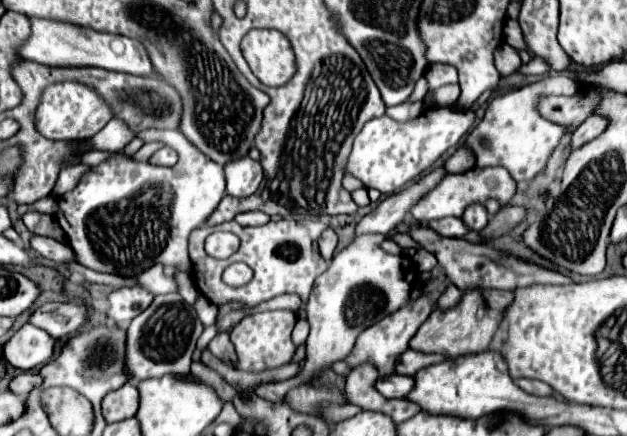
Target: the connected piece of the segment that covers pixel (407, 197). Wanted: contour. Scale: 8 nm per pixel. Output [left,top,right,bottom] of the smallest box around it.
[356,166,446,234]

